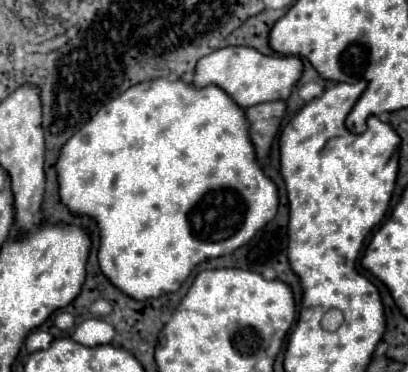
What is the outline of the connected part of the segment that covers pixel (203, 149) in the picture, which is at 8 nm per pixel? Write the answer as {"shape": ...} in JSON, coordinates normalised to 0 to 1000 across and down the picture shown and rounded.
{"shape":[[[363,215],[363,220],[343,220],[314,237],[284,269],[255,280],[255,290],[245,290],[245,301],[196,355],[186,355],[186,366],[176,366],[167,387],[157,387],[137,430],[137,462],[142,462],[142,522],[147,522],[152,548],[181,581],[216,581],[235,591],[240,602],[240,618],[245,618],[240,715],[250,737],[309,796],[343,812],[431,785],[480,710],[569,683],[578,667],[598,661],[642,608],[652,608],[676,581],[676,565],[681,565],[681,511],[672,489],[652,478],[642,452],[627,441],[623,398],[618,398],[618,382],[608,376],[608,328],[603,328],[598,296],[578,285],[574,269],[534,231],[505,231],[505,237],[480,242],[466,226],[451,226],[441,215],[426,215],[426,220]]]}

